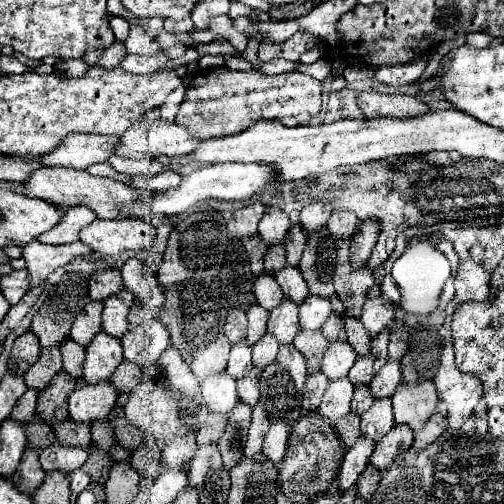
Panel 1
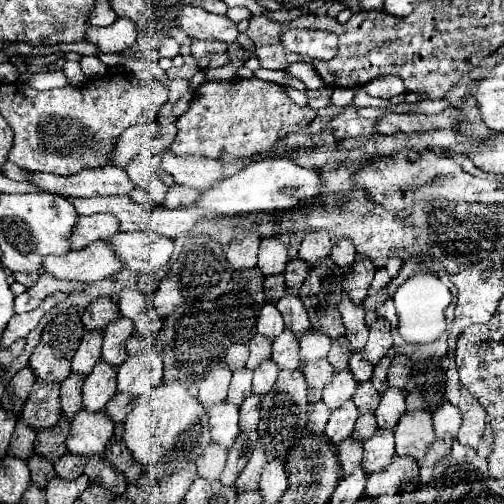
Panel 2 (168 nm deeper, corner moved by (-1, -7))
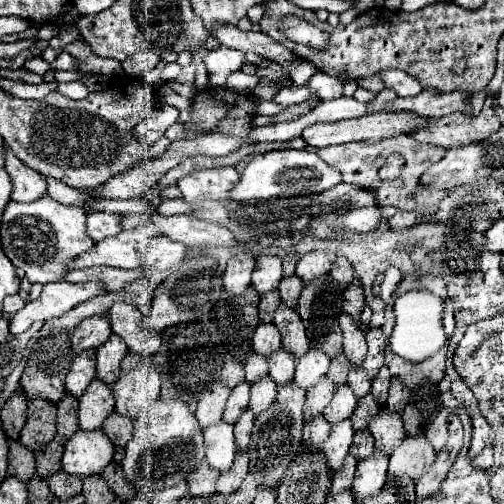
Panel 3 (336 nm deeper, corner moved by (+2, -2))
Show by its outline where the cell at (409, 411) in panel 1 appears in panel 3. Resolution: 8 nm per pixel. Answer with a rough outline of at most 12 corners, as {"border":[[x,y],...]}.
{"border":[[406,436],[390,456],[388,474],[418,480],[436,452],[426,436]]}

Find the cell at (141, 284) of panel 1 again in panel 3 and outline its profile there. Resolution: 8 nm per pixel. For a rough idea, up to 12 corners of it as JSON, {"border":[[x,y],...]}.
{"border":[[116,302],[112,332],[144,358],[160,350],[160,336],[142,324],[136,306]]}

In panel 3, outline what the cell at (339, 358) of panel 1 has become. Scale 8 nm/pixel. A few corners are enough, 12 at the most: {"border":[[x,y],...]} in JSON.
{"border":[[338,386],[324,418],[330,426],[350,418],[358,400],[348,386]]}

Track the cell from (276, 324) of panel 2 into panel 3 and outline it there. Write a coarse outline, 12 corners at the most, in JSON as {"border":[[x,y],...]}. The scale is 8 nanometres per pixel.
{"border":[[260,324],[252,338],[256,354],[268,358],[282,346],[274,324]]}

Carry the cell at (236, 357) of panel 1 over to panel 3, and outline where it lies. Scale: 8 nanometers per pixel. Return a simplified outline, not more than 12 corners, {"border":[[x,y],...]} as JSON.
{"border":[[250,384],[230,392],[224,420],[234,424],[248,406]]}

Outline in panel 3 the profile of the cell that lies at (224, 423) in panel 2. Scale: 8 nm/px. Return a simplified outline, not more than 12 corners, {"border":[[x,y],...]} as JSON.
{"border":[[232,424],[206,428],[206,464],[220,474],[236,456]]}

